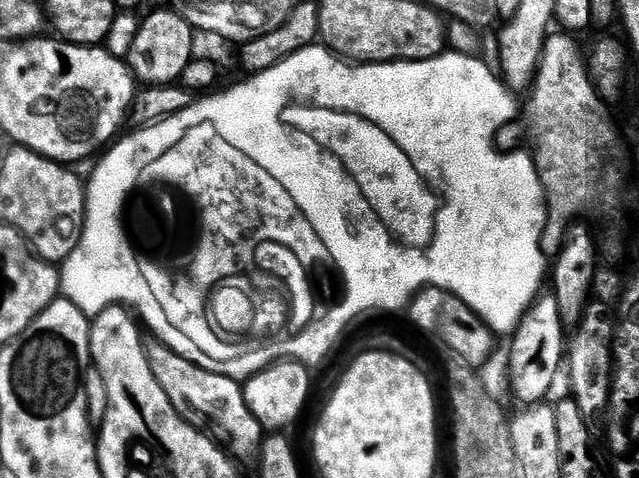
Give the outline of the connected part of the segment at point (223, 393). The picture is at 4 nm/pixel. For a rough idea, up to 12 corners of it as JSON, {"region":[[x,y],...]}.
{"region":[[150,343],[163,394],[194,426],[214,420],[241,456],[263,429],[240,383]]}

